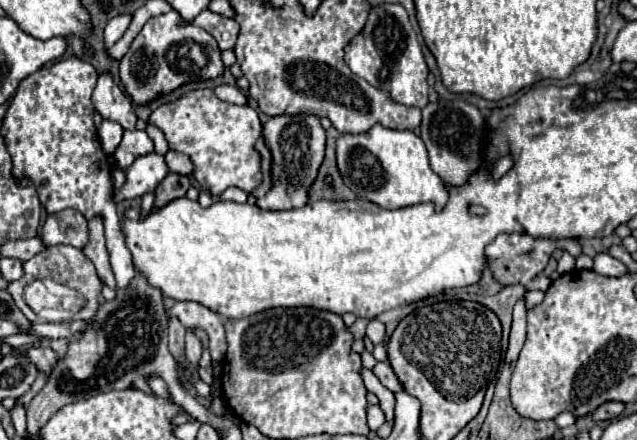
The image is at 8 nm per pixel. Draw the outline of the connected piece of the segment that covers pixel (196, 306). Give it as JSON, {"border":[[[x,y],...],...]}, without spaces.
{"border":[[[176,301],[170,309],[172,317],[178,317],[186,329],[204,329],[210,339],[210,355],[214,361],[222,361],[226,353],[226,331],[222,317],[208,307],[194,301]]]}

